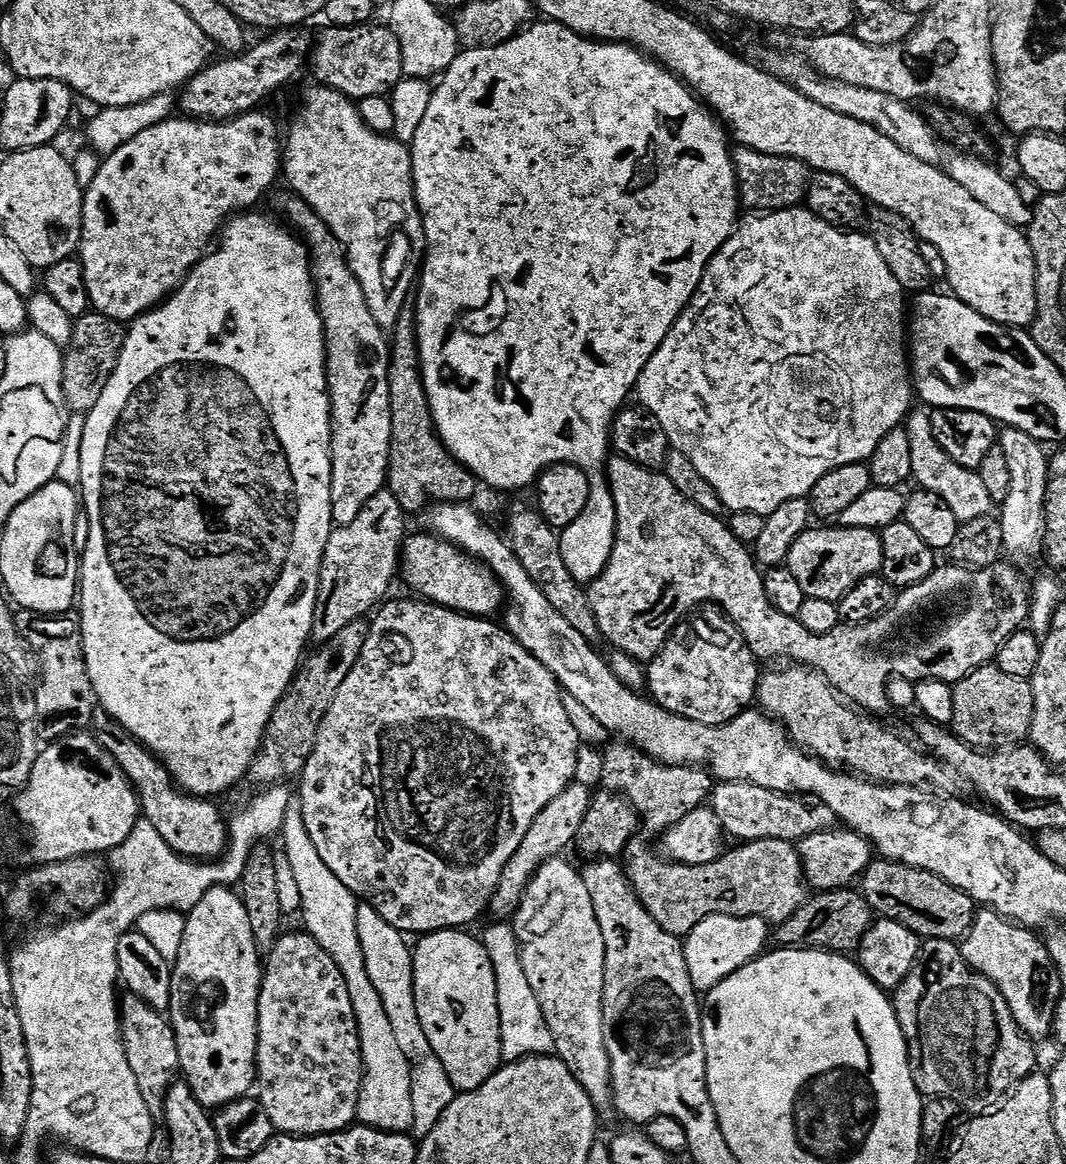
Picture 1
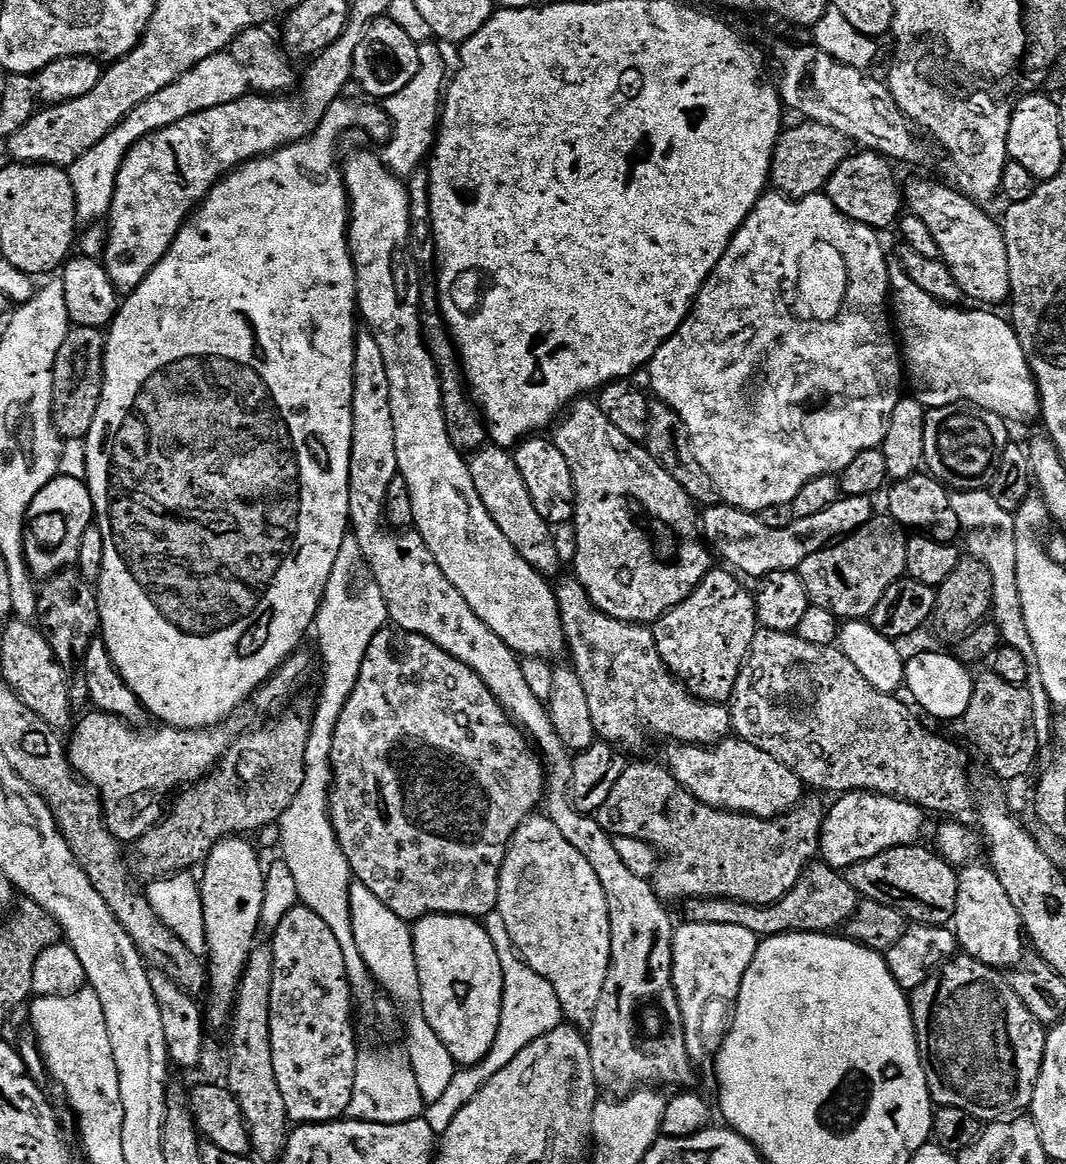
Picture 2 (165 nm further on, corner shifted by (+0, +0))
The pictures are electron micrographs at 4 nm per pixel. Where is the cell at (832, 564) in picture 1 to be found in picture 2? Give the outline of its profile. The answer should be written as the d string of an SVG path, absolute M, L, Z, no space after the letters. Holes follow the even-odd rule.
M887 514L873 515L872 520L862 525L857 532L829 544L828 547L818 550L814 554L810 554L810 558L806 558L806 562L800 564L798 571L802 578L802 586L806 586L809 601L817 608L830 610L844 622L864 620L871 617L872 611L883 594L886 593L887 588L907 573L907 545L908 536L900 523Z

